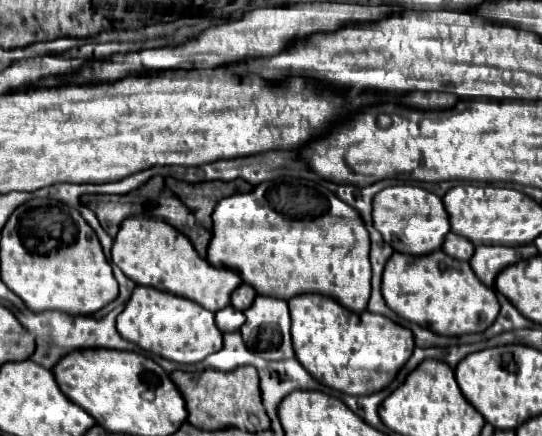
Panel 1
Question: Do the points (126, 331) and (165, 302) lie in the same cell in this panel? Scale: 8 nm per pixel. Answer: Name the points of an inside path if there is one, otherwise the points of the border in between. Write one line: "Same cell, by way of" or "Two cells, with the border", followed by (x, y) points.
Same cell, by way of (126, 314), (138, 297), (152, 301), (162, 299)

